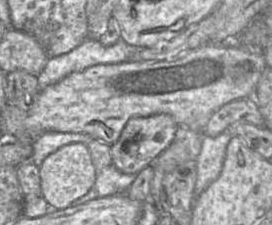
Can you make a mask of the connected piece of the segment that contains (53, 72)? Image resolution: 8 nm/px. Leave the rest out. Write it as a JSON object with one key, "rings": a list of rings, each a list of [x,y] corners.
{"rings":[[[85,38],[69,52],[48,59],[45,68],[37,75],[39,85],[45,88],[73,72],[83,71],[94,65],[129,61],[143,48],[145,47],[130,45],[122,39],[107,46],[98,40]]]}

